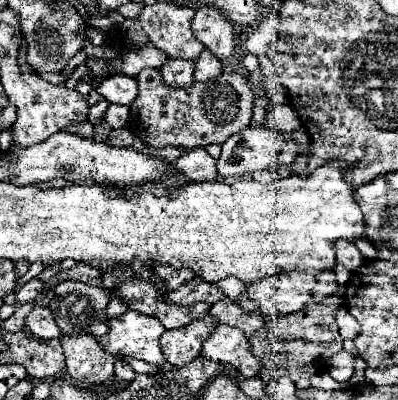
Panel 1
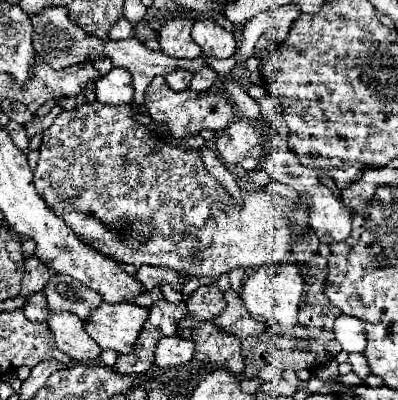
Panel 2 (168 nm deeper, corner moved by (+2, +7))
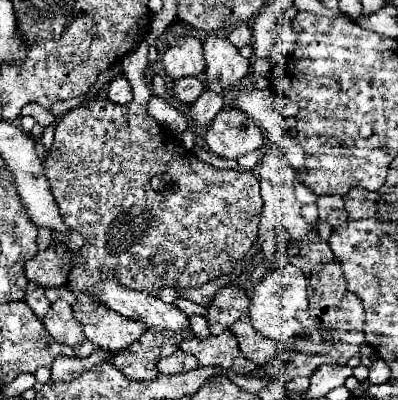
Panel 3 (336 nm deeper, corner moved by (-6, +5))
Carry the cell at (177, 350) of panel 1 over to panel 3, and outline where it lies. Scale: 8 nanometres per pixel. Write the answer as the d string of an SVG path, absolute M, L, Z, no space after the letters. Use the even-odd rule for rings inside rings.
M176 351L174 355L170 357L164 357L158 361L158 373L164 373L164 375L176 375L176 373L184 373L184 371L190 371L190 369L196 369L198 363L192 355L184 353L184 351Z

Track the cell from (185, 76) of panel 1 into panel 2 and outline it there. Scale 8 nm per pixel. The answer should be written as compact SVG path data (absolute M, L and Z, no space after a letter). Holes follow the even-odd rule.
M174 69L172 73L164 75L166 83L170 85L170 89L174 91L180 91L180 89L186 89L190 85L190 79L192 79L192 73L188 73L186 69Z

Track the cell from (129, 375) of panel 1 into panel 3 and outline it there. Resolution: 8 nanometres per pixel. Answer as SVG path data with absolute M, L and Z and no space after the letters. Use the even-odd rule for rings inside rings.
M146 331L136 343L132 343L128 349L118 351L112 357L112 365L130 381L148 381L158 377L156 363L162 357L168 357L180 349L180 343L184 337L188 337L190 331L160 331L152 333Z

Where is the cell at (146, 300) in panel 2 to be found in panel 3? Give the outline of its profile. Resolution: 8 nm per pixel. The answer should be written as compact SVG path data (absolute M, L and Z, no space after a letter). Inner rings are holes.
M182 297L176 301L176 307L178 307L180 311L184 311L188 317L192 317L192 315L202 315L202 317L206 317L206 315L208 315L208 309L206 309L206 307L194 305L192 301L186 301L186 299L182 299Z

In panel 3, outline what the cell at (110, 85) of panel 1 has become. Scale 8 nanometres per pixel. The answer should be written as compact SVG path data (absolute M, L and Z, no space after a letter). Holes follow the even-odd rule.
M118 75L118 77L114 77L112 81L110 81L110 85L108 85L108 99L112 101L112 103L118 103L118 105L124 105L124 103L130 103L132 101L132 87L130 87L130 83L128 83L128 79L124 77L124 75Z

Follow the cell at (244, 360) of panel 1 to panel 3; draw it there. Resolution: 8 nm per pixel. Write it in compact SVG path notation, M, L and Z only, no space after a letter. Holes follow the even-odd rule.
M224 331L218 337L198 339L198 337L186 337L180 343L180 349L184 353L190 353L198 359L198 367L224 367L238 375L248 375L256 369L252 361L248 361L240 347L236 337L230 331Z

